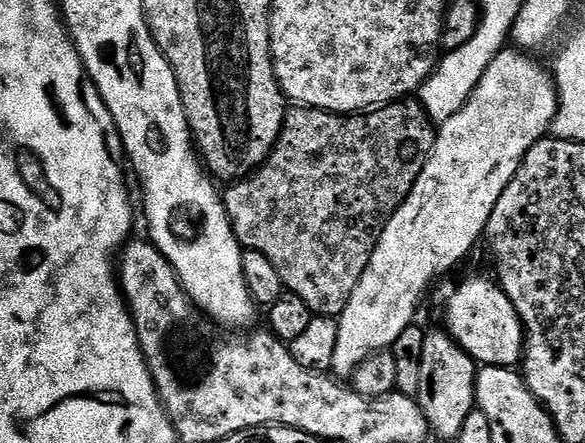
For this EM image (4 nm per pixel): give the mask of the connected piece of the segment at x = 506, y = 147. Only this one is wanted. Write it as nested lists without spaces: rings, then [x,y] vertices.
[[[516,48],[501,50],[500,55],[490,64],[490,68],[486,68],[482,80],[478,80],[478,88],[474,88],[474,92],[468,97],[463,108],[454,116],[450,116],[450,120],[439,123],[436,132],[436,143],[426,160],[424,171],[420,173],[418,180],[412,185],[410,196],[406,196],[404,203],[396,209],[394,216],[386,224],[386,228],[370,256],[370,264],[366,264],[366,272],[362,272],[362,280],[358,280],[358,288],[354,288],[354,296],[350,296],[350,304],[346,304],[346,308],[338,316],[338,344],[334,347],[334,364],[331,368],[331,373],[337,379],[351,379],[352,374],[358,368],[358,364],[362,364],[362,360],[374,356],[379,350],[391,348],[398,340],[398,336],[402,336],[402,332],[406,332],[406,328],[417,321],[416,309],[419,308],[420,301],[423,300],[424,293],[428,290],[428,285],[435,278],[440,278],[443,274],[450,273],[475,248],[476,241],[481,241],[484,238],[484,229],[488,226],[490,216],[494,212],[494,204],[498,204],[502,192],[506,192],[510,180],[514,180],[526,152],[530,152],[530,148],[534,148],[534,144],[542,141],[551,131],[552,121],[556,118],[558,104],[560,103],[560,95],[556,89],[556,79],[553,78],[552,71],[547,65],[543,66],[542,63],[535,62],[532,58],[535,57],[531,53],[521,52]]]

